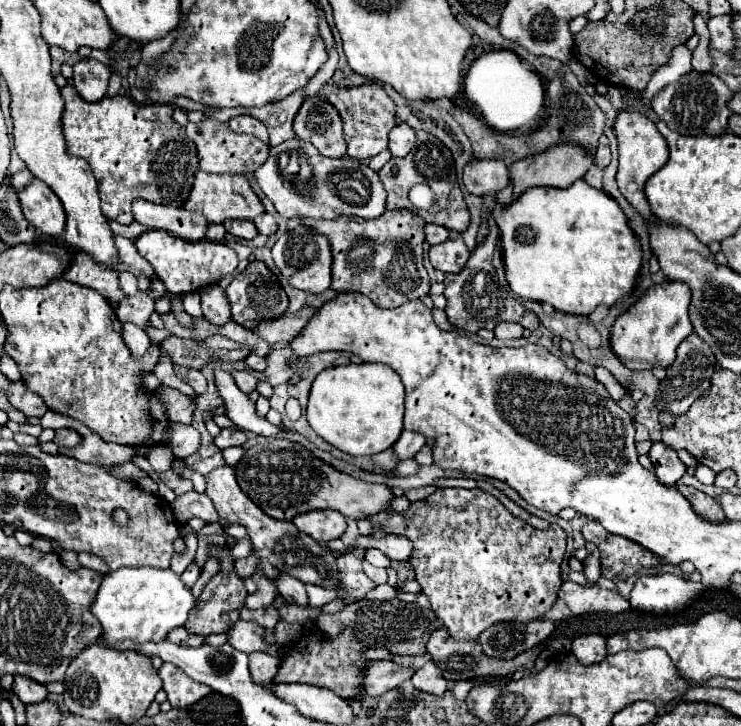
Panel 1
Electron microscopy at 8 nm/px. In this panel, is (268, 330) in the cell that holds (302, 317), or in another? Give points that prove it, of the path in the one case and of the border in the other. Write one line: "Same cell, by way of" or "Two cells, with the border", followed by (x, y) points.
Same cell, by way of (286, 325)

